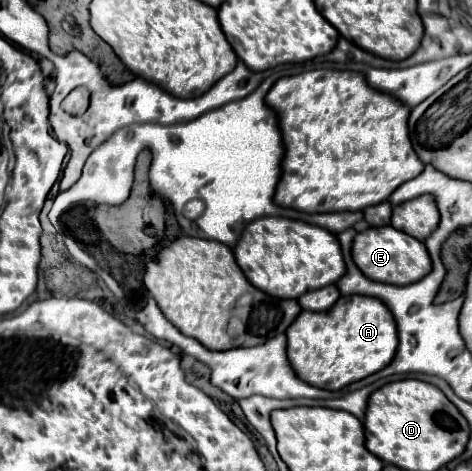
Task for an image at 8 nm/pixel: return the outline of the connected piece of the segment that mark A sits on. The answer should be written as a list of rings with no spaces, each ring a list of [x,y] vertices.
[[[346,295],[332,309],[322,313],[304,311],[286,331],[288,359],[296,375],[320,389],[338,391],[354,381],[360,381],[386,365],[396,355],[398,333],[390,309],[376,297]]]

